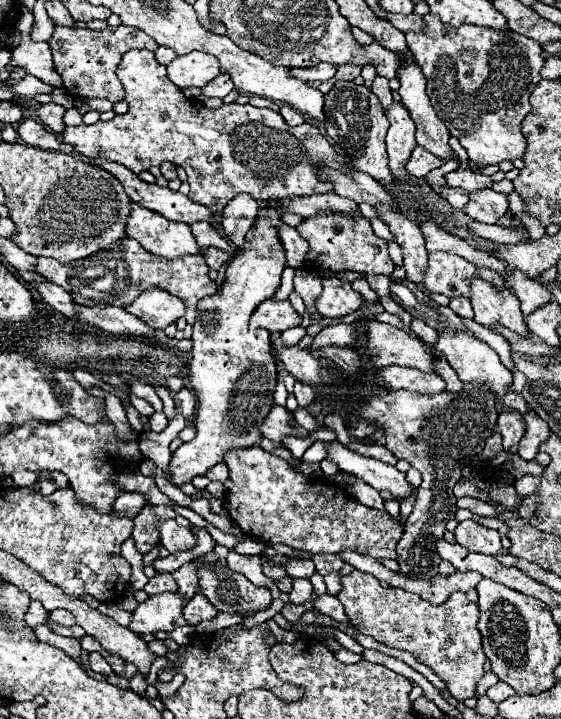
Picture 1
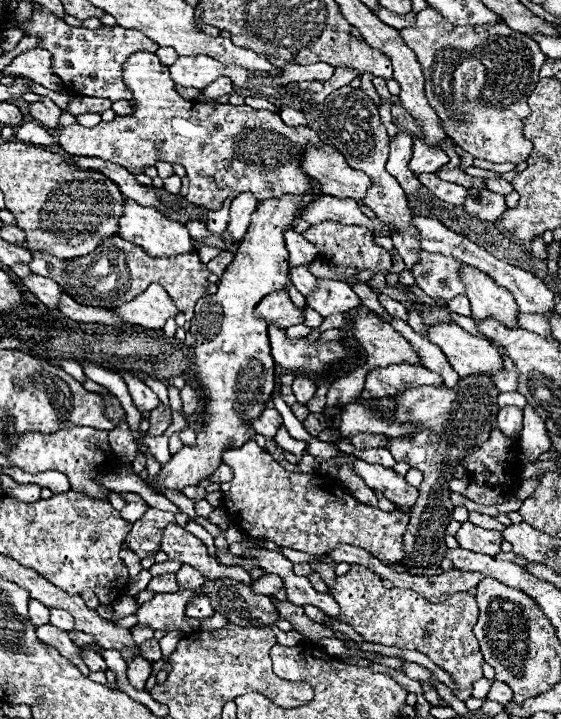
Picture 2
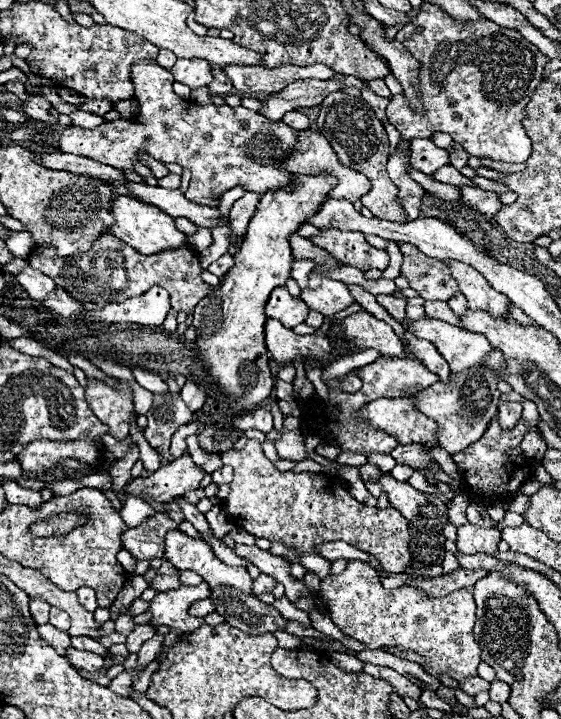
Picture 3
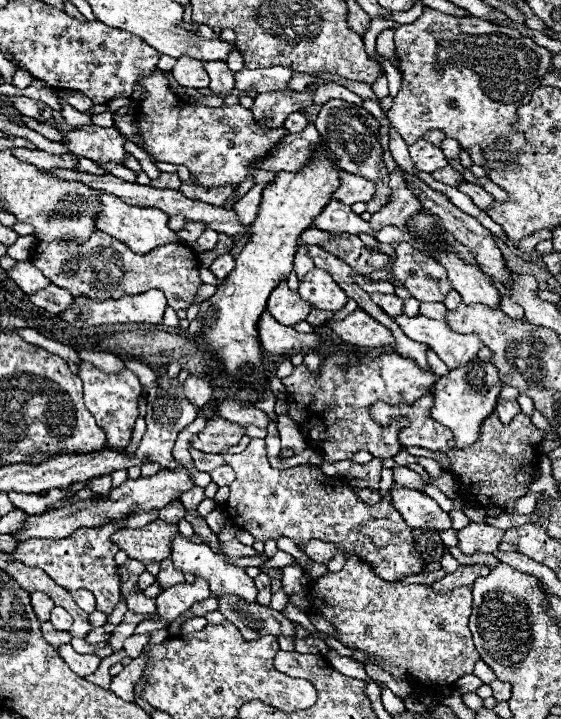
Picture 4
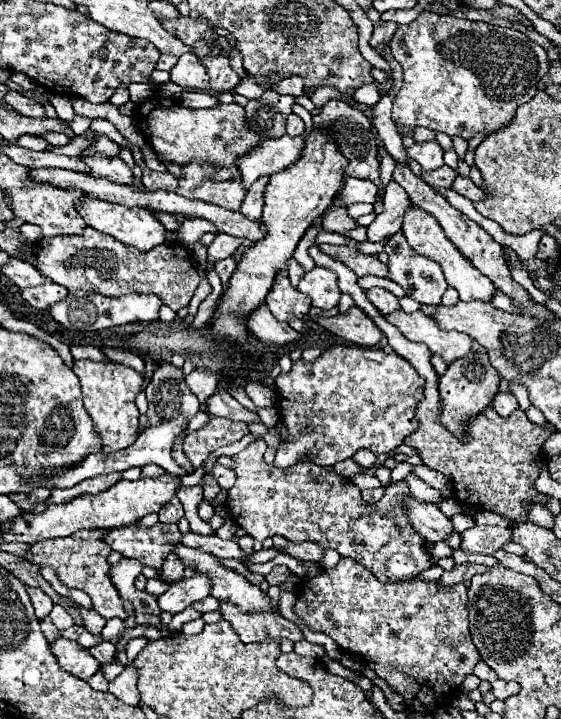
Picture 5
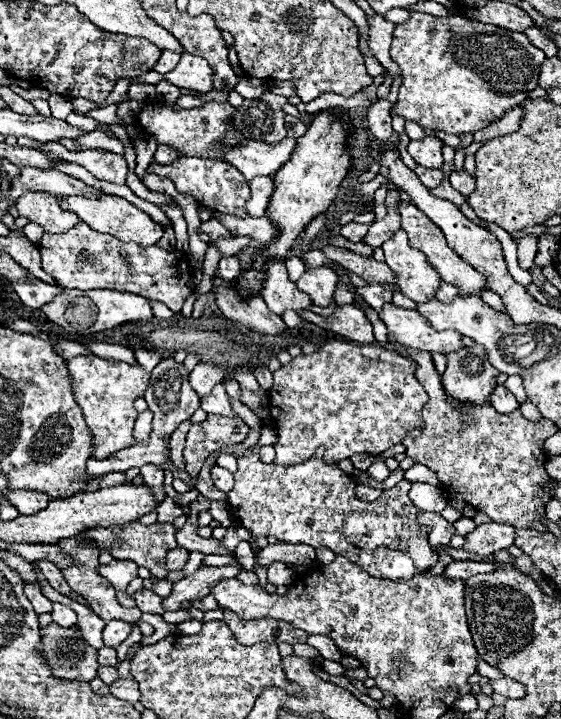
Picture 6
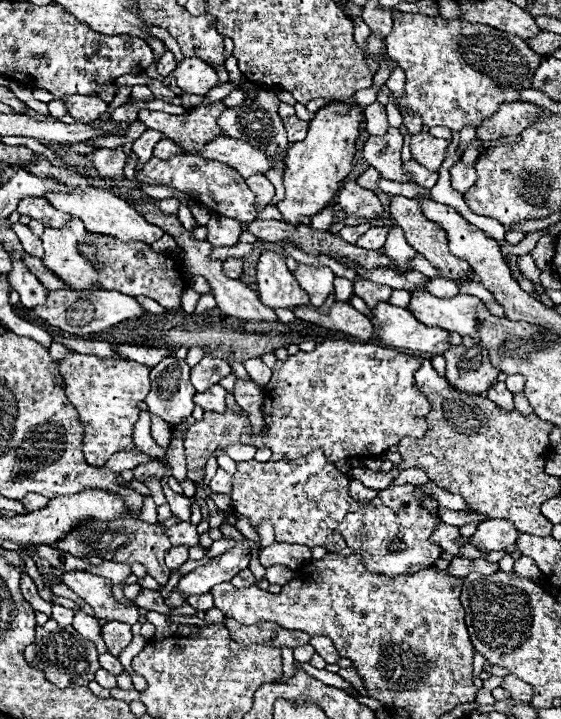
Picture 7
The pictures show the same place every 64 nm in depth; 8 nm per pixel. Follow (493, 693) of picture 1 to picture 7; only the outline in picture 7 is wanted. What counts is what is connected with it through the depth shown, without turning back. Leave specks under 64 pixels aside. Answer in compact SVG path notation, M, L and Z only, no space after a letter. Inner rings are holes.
M506 676L506 678L502 680L500 688L508 690L512 700L528 702L528 700L532 698L532 688L530 688L530 686L526 686L526 682L522 682L522 680L520 680L520 678L516 678L516 676Z

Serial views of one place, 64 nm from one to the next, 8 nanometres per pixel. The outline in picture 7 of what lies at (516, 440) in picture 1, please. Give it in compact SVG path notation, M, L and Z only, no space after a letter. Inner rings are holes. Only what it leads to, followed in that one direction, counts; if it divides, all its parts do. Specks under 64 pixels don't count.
M496 382L488 390L488 398L500 406L500 410L514 410L514 394L506 388L504 382Z

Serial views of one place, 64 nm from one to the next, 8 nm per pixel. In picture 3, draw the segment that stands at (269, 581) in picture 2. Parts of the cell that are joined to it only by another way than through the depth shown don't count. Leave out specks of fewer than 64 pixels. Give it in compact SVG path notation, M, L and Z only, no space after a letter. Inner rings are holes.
M260 574L254 584L252 584L252 594L260 596L260 594L270 594L276 586L276 580L272 576L266 576L266 574Z

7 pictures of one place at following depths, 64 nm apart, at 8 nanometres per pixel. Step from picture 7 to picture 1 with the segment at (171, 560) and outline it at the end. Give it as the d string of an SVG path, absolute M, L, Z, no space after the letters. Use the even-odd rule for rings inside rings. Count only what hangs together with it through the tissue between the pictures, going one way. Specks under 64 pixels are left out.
M156 574L148 580L148 584L142 588L146 594L162 594L162 592L176 592L178 586L170 574Z

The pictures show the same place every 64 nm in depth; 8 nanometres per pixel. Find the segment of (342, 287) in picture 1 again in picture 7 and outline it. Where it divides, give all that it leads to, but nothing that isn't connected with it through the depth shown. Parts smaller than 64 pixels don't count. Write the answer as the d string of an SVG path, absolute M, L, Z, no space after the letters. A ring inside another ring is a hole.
M300 264L296 280L302 290L308 292L312 306L322 306L334 290L334 272L328 266L306 266Z

